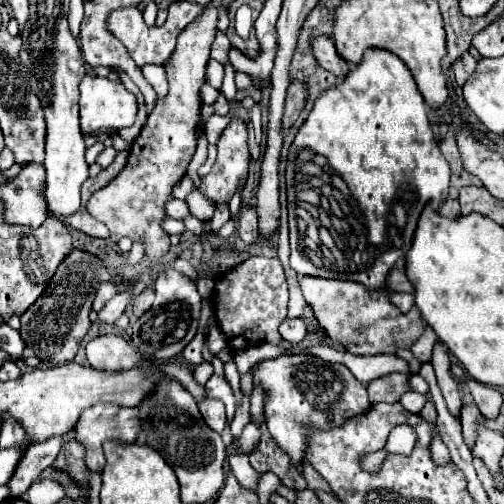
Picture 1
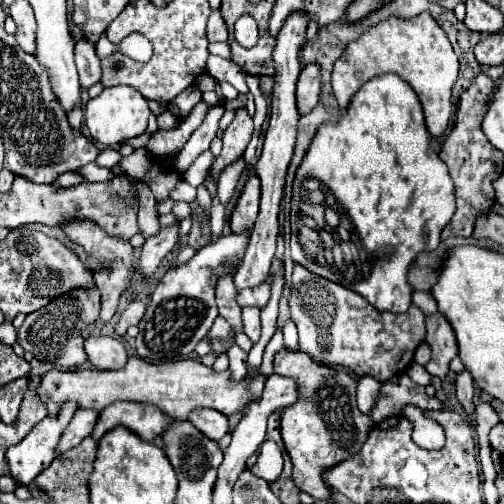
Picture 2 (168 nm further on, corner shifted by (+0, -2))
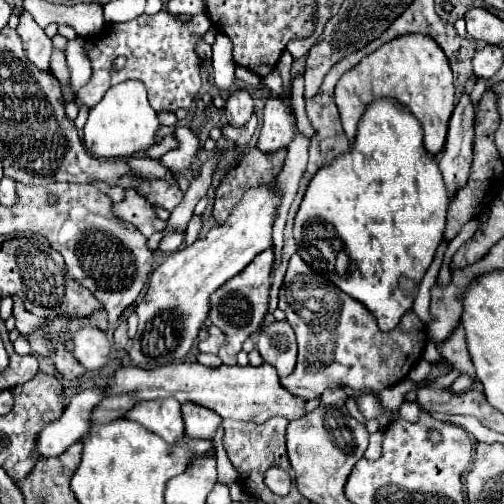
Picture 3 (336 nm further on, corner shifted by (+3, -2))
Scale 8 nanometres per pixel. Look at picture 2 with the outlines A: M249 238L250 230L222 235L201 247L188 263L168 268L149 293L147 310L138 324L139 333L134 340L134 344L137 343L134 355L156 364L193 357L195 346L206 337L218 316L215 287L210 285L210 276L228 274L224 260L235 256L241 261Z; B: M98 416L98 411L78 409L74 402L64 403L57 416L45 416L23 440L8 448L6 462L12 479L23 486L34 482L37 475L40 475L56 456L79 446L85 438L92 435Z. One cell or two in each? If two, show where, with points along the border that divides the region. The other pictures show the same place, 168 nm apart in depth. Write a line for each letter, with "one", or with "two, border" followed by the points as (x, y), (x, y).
A: one
B: two, border (78, 409), (72, 415), (60, 435), (55, 448), (56, 455)

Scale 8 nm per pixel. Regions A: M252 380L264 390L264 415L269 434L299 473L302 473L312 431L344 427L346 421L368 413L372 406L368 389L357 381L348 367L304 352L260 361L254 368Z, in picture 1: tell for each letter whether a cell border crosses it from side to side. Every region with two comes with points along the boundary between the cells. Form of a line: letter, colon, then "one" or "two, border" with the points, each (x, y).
A: one

